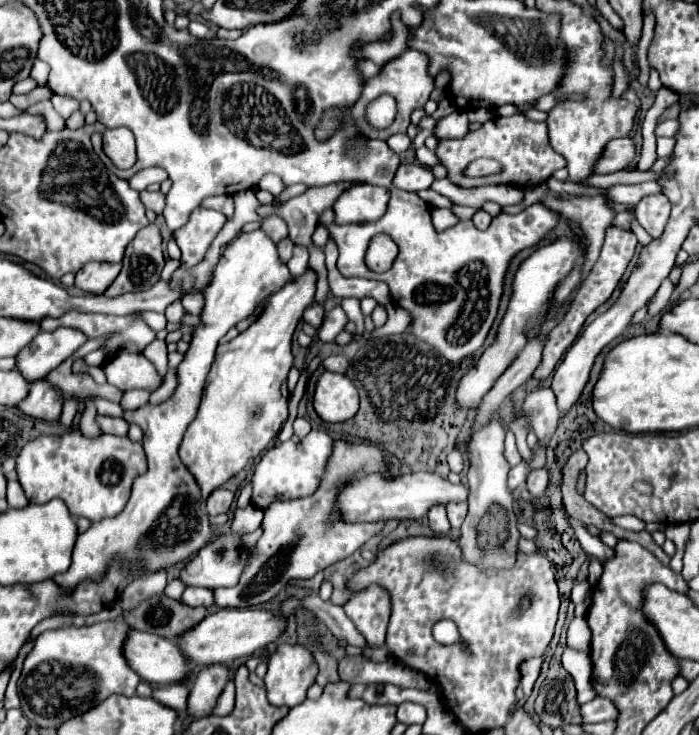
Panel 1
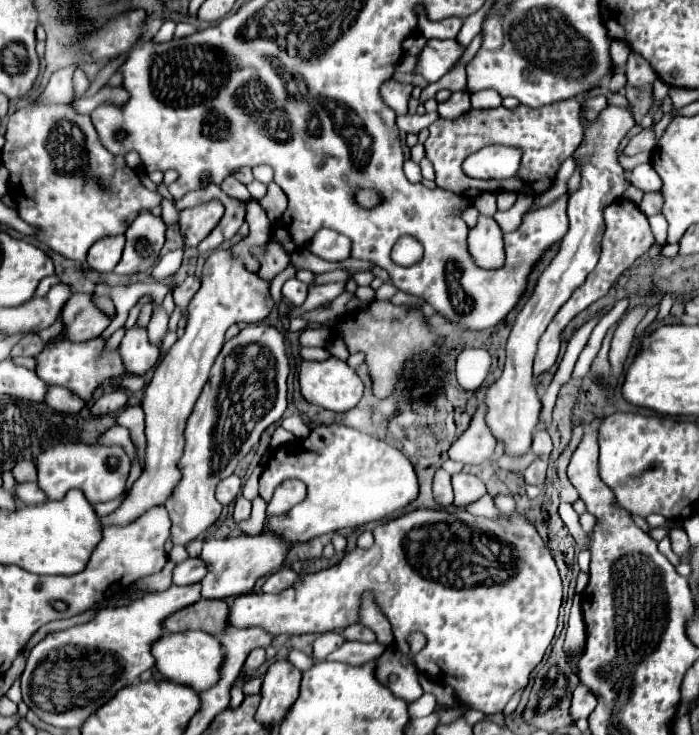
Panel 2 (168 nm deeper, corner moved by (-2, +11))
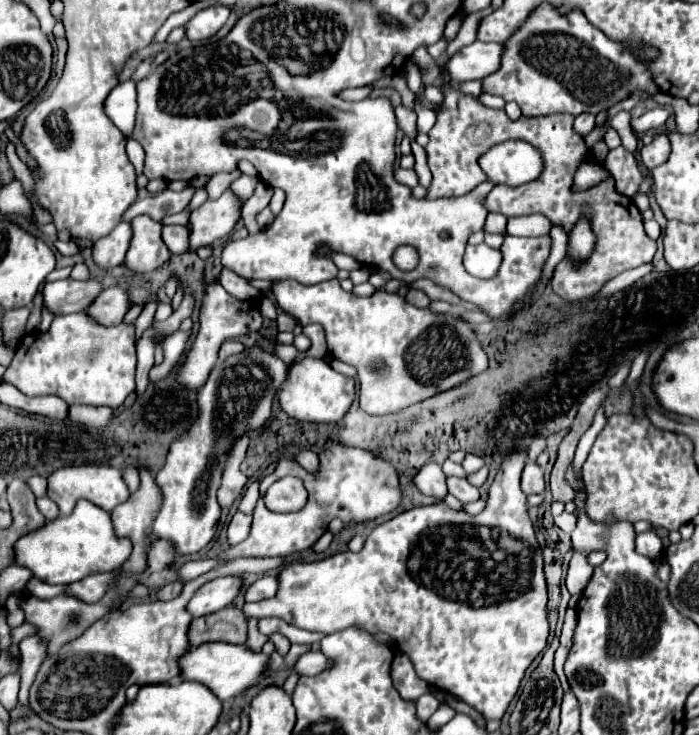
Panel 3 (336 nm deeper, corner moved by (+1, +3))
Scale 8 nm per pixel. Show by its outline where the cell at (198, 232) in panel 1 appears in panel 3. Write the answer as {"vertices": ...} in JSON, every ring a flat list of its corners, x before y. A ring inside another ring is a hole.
{"vertices":[[228,189,218,199,208,199,190,215,190,249,212,245,232,233,242,215,242,201]]}

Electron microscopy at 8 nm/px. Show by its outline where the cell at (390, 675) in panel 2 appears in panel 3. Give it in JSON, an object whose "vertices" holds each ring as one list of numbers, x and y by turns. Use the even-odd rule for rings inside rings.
{"vertices":[[396,653,396,661,392,665,392,679,402,699,416,701,420,695,430,691,430,685,416,675,412,661,404,653]]}

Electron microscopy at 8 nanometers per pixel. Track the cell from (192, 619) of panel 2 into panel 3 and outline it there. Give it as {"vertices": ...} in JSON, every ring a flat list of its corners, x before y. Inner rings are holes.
{"vertices":[[226,607,214,615,198,617,190,625,190,643,198,647,202,643,224,641,224,643,246,643,248,623,242,609]]}

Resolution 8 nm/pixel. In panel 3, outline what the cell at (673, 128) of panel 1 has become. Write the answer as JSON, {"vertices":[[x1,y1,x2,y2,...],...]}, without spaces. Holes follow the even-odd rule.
{"vertices":[[616,147,610,151,604,159,604,167,614,175,616,179,616,191,626,197,634,197,640,183,642,183,642,173,636,165,636,159,632,153,628,153,624,147]]}

